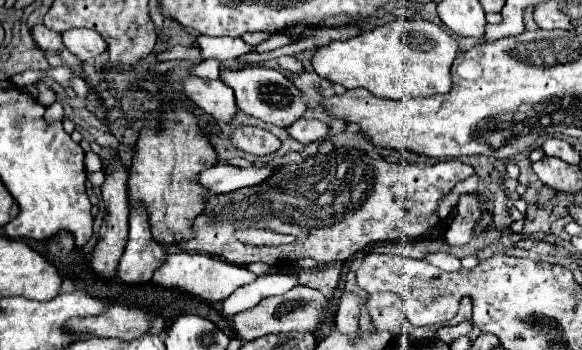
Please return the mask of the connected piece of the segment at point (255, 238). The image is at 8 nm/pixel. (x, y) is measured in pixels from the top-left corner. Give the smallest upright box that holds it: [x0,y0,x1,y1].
[236,228,292,244]

